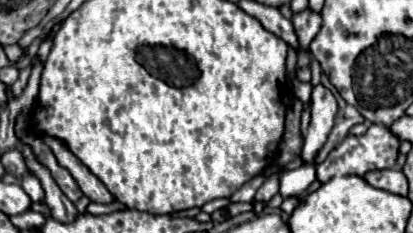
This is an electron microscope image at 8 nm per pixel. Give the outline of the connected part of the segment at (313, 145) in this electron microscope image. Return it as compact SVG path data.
M322 84L312 90L312 120L308 126L308 132L304 136L304 146L300 158L304 164L312 164L318 150L324 146L332 126L334 126L334 116L336 116L336 100L328 88Z

